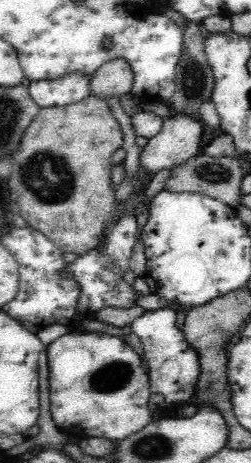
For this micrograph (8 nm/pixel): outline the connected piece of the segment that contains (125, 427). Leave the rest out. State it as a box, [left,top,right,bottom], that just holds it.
[46,332,152,442]

